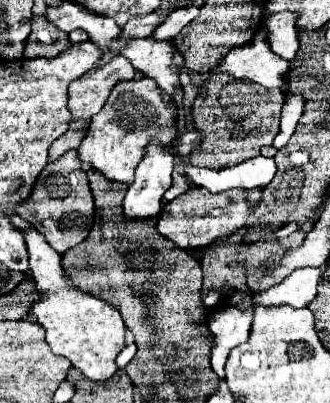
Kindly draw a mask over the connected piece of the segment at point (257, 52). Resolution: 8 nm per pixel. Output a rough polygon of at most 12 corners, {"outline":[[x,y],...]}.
{"outline":[[262,31],[226,53],[212,75],[228,73],[264,87],[282,87],[282,61]]}

